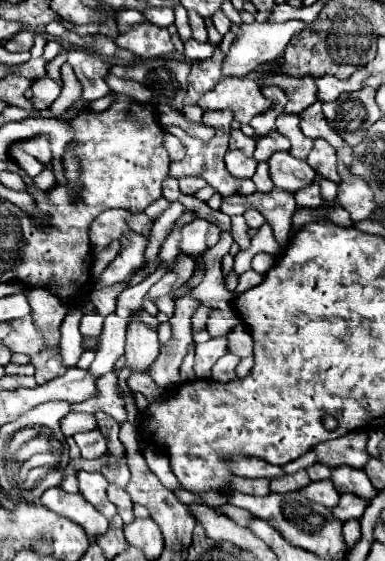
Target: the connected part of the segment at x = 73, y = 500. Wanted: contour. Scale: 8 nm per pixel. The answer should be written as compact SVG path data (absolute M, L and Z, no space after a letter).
M51 487L41 495L41 503L47 509L79 523L87 531L89 537L97 537L107 531L109 521L89 501L85 501L83 495L65 493L63 489Z

